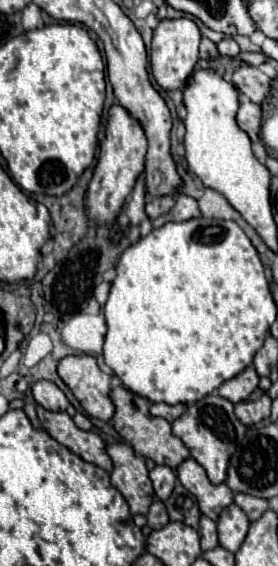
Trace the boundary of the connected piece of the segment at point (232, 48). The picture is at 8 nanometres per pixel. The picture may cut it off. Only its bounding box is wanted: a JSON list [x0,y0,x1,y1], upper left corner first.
[217,38,241,58]

